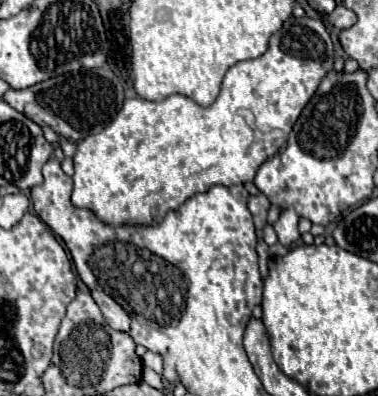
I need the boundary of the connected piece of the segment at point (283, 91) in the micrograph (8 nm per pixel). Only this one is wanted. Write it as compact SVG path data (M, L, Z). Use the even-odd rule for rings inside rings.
M289 17L283 27L271 35L265 55L257 59L239 61L229 67L221 93L213 105L201 107L183 95L171 95L161 103L145 99L125 99L119 115L101 133L85 137L77 145L73 157L73 195L75 207L91 209L103 223L139 223L155 225L167 211L177 209L195 193L207 191L211 185L239 185L253 181L259 165L271 159L287 141L293 123L299 119L303 107L315 95L319 81L333 69L333 43L319 19Z

